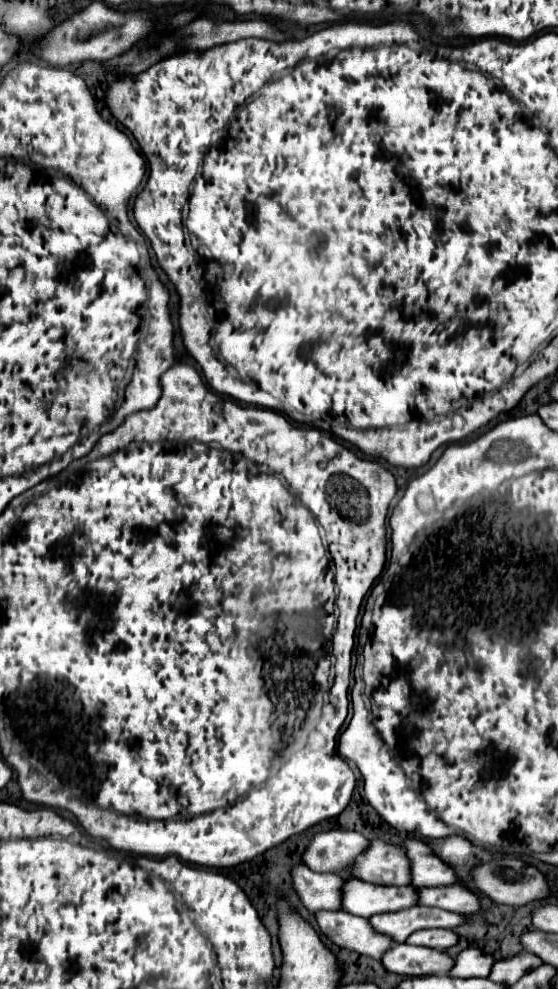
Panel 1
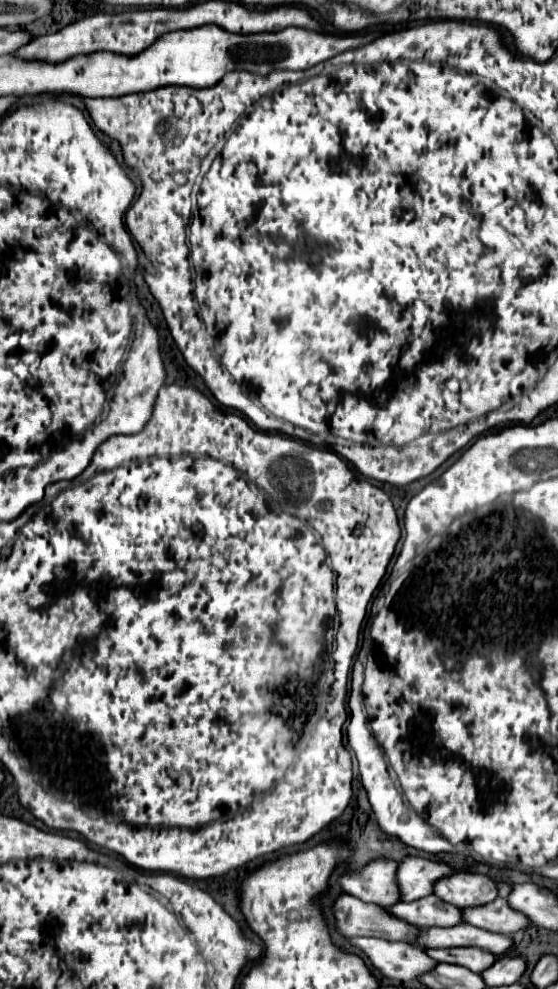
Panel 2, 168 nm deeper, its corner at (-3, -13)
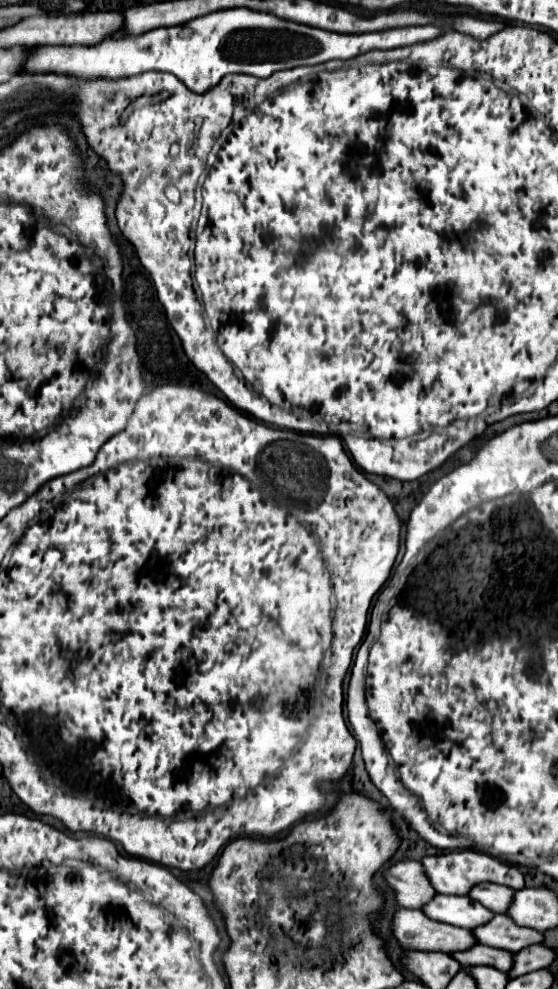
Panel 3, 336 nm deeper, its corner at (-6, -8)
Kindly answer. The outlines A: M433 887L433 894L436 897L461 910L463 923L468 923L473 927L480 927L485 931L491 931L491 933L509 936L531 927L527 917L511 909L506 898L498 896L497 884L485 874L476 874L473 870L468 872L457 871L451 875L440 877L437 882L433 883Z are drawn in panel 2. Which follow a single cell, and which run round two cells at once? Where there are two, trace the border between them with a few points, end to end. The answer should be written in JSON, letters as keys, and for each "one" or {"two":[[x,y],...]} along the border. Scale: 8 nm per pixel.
{"A":{"two":[[497,896],[482,904],[466,906],[460,909]]}}

